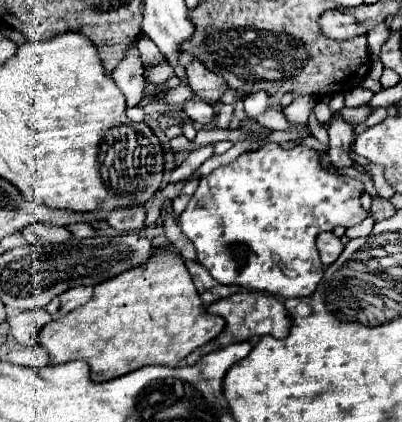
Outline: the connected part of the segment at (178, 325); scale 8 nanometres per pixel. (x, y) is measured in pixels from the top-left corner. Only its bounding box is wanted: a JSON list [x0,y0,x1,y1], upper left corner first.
[40,246,226,382]

